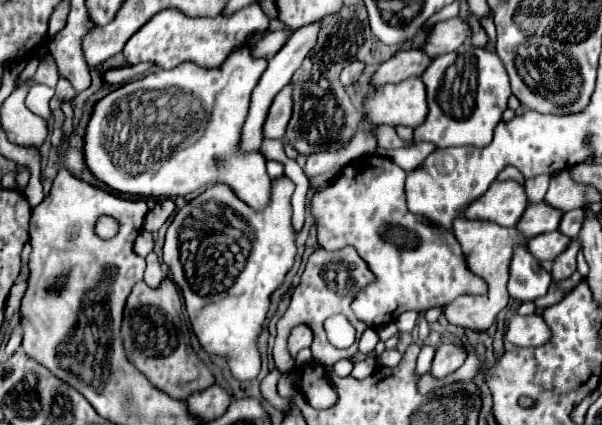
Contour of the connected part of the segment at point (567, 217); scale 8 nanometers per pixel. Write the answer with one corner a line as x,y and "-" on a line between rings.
572,209
572,211
564,213
562,223
560,223
560,231
568,237
578,237
582,225
584,225
584,209

